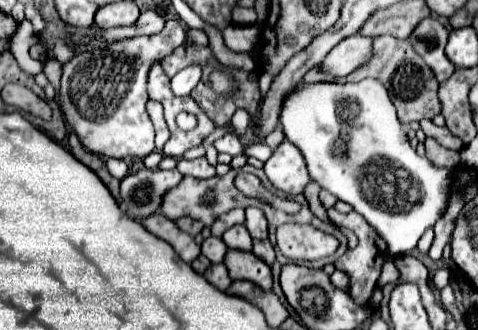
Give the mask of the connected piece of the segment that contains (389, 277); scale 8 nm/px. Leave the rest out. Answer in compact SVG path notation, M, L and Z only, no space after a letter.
M387 260L387 262L383 264L383 272L381 272L381 276L379 276L377 286L383 288L385 284L389 284L389 282L397 282L397 280L399 280L399 270L397 270L397 266L395 266L393 260Z

